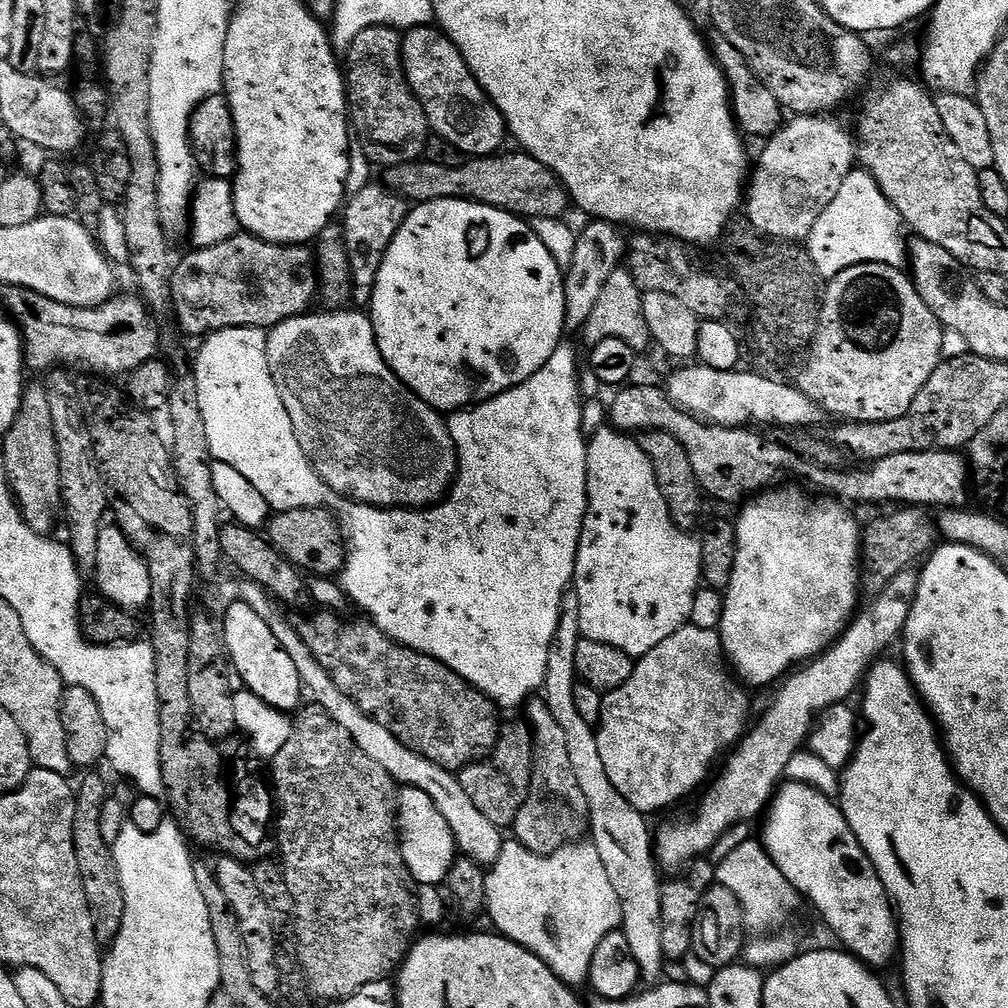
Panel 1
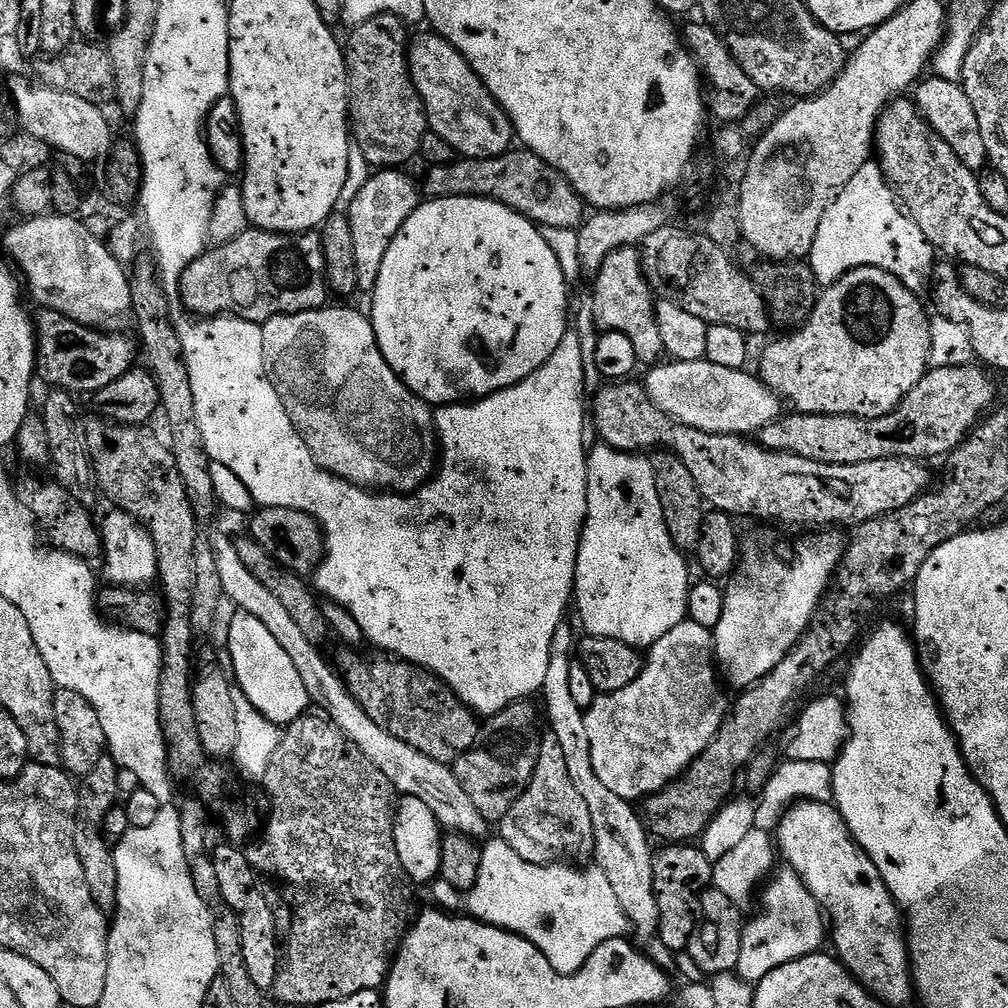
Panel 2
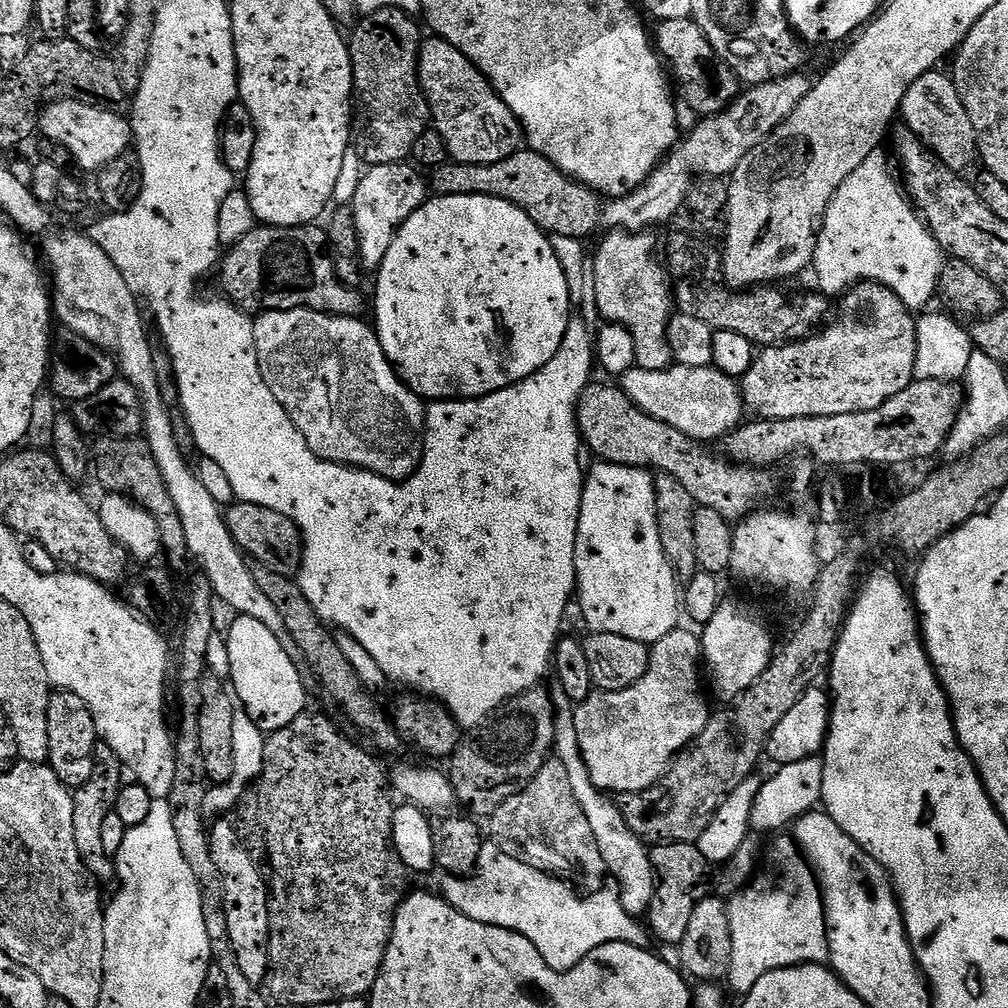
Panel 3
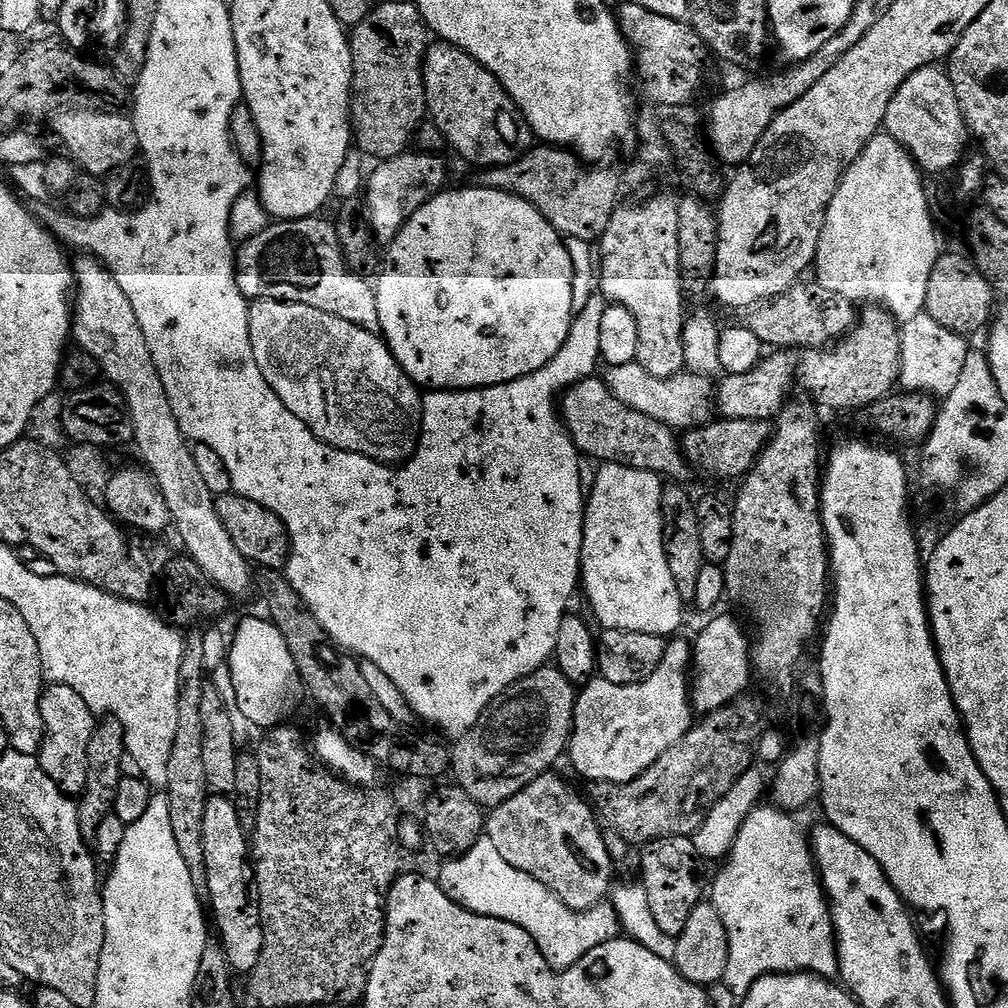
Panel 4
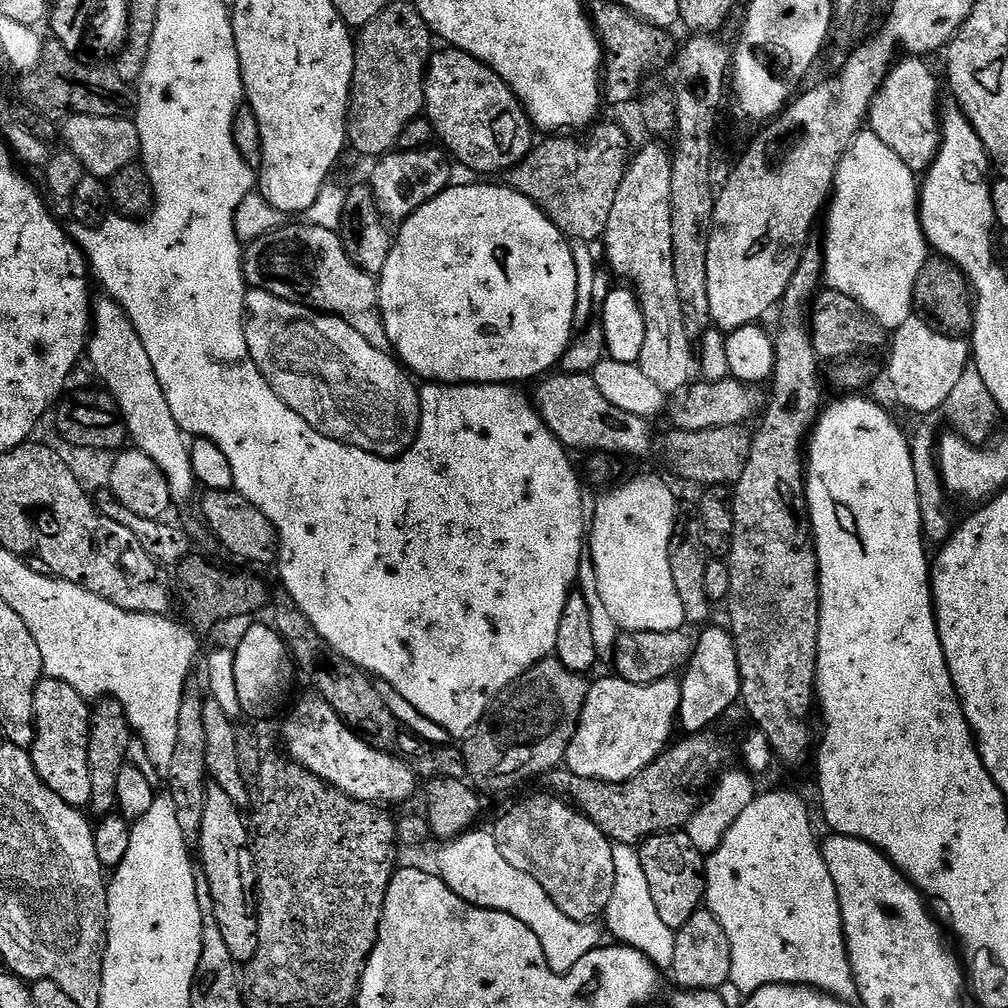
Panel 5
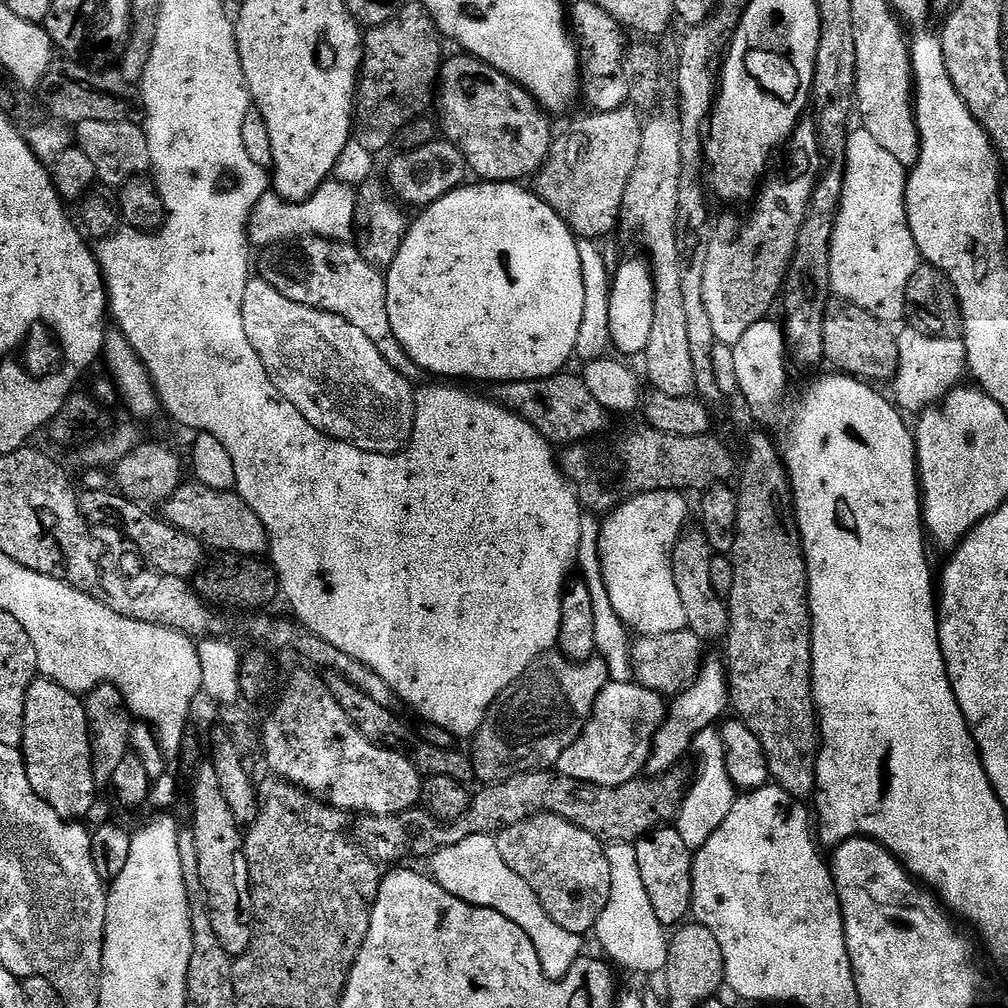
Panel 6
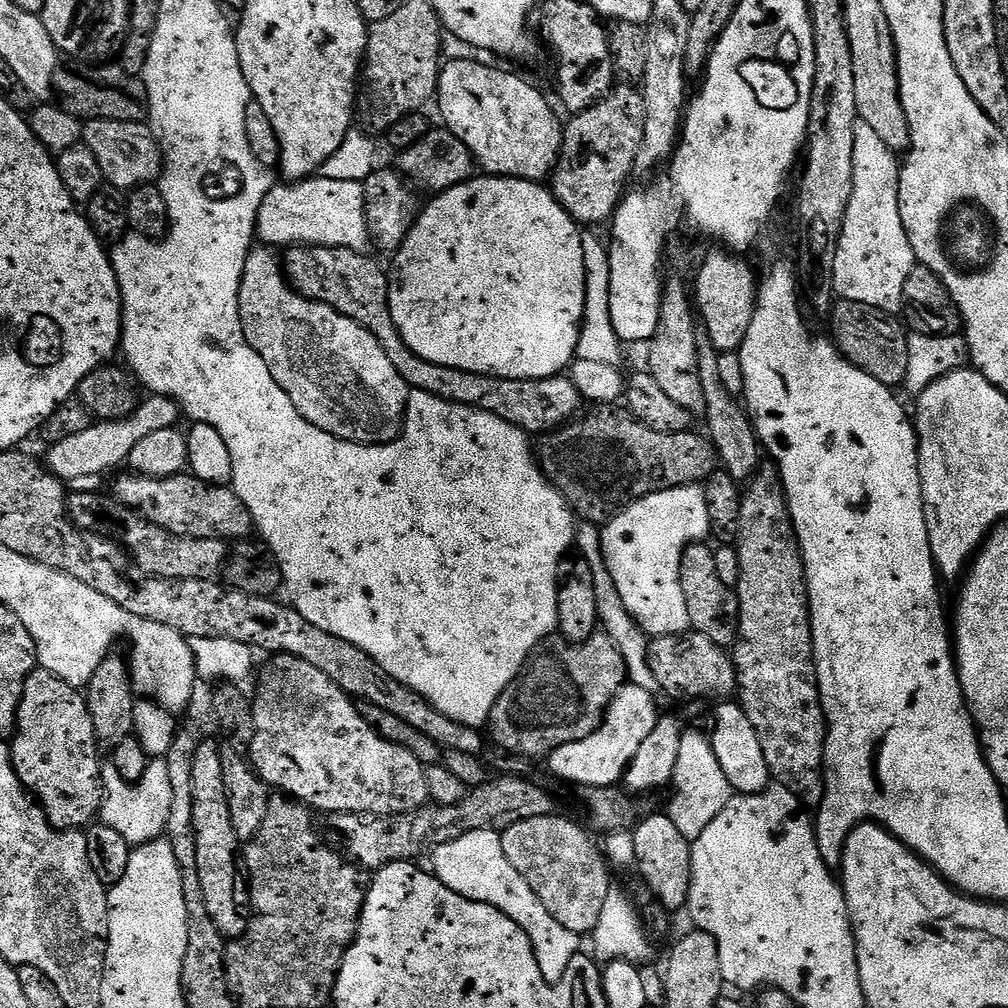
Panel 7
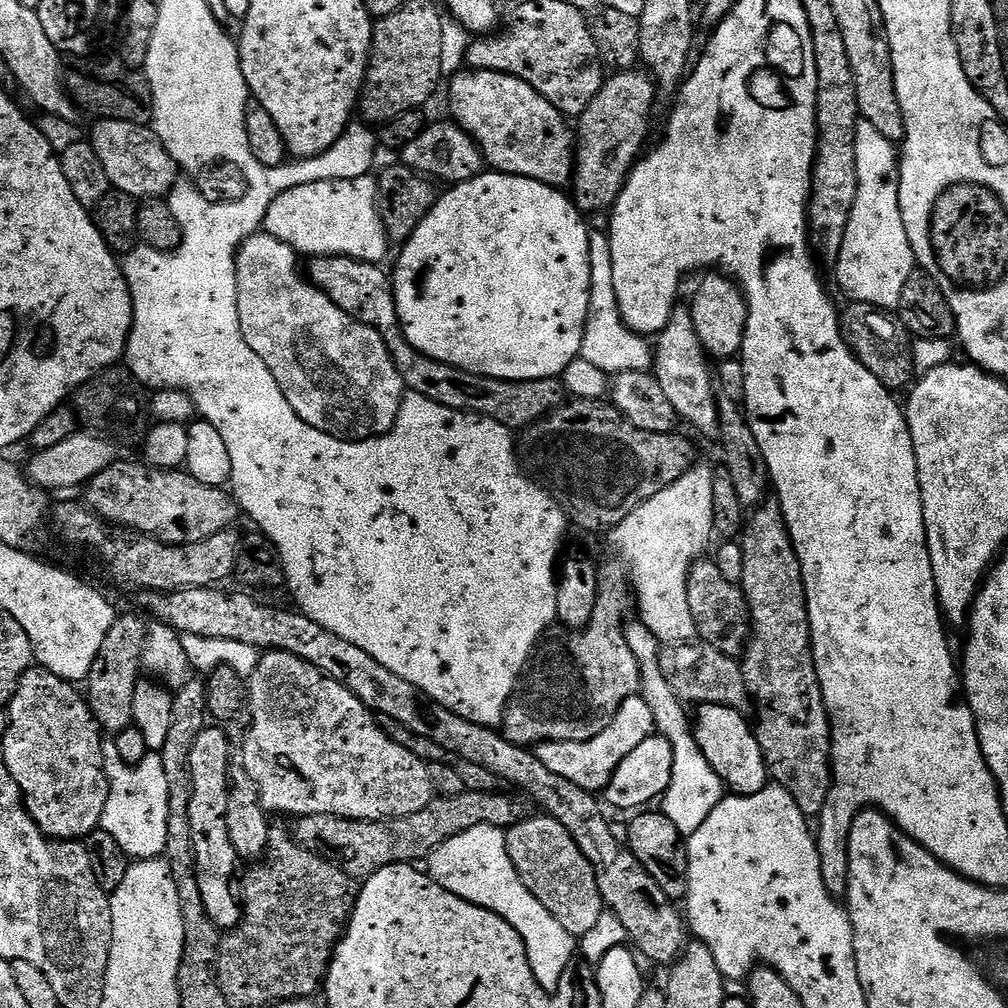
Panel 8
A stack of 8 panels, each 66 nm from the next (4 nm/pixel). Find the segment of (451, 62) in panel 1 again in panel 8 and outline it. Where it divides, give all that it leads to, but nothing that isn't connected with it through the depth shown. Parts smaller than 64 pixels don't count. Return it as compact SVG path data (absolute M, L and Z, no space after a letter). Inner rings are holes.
M477 68L457 72L450 82L451 119L472 135L489 169L530 178L551 188L563 189L571 181L576 162L573 125L534 86L510 74Z

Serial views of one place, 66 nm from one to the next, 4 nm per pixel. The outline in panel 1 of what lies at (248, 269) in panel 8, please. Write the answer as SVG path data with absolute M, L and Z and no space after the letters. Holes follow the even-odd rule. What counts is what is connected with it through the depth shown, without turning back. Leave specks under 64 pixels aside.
M320 310L317 316L305 314L284 320L268 332L266 358L270 366L270 374L274 378L274 386L278 386L278 394L282 398L282 406L286 406L286 414L290 414L290 422L294 426L294 434L298 438L298 446L306 454L306 458L314 466L314 470L326 482L328 489L337 497L354 500L357 504L369 504L375 508L427 508L448 495L448 490L456 479L458 457L456 447L450 438L447 419L435 408L430 407L422 398L418 398L390 370L390 366L382 358L380 347L376 341L376 331L371 319L360 312L341 310L330 312Z

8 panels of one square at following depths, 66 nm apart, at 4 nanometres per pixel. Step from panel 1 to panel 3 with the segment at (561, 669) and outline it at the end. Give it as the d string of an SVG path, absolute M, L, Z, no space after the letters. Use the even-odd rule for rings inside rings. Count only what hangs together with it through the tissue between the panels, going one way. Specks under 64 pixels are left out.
M559 686L551 689L552 704L556 708L556 730L554 734L554 756L566 766L567 777L570 778L571 789L582 811L586 814L594 837L598 844L602 861L607 868L607 875L612 876L615 887L620 894L620 901L626 914L637 918L643 917L648 911L654 896L654 878L652 863L648 857L649 849L643 840L638 839L634 830L626 826L626 818L622 818L619 803L609 793L594 786L594 778L590 778L590 770L586 770L586 762L582 758L582 746L578 746L578 730L574 726L574 705L568 695Z

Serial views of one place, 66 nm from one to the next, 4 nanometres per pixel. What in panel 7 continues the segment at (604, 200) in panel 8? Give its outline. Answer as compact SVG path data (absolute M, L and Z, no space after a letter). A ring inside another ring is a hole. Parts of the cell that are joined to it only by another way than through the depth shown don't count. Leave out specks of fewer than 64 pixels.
M624 82L624 85L613 87L612 91L604 97L600 103L587 108L585 112L575 113L572 121L564 124L564 141L560 157L556 163L556 170L550 177L550 191L556 197L556 201L569 214L573 220L581 226L587 224L607 225L616 214L616 208L626 195L629 187L628 179L636 168L638 158L638 146L644 141L646 130L646 110L644 109L644 93L639 87L631 88L631 83Z

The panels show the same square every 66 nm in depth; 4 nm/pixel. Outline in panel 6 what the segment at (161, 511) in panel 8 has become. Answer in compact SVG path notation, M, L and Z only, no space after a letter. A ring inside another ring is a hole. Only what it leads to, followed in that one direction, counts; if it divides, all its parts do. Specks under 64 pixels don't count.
M184 482L168 500L163 501L163 508L163 519L199 540L205 549L217 548L220 554L233 552L258 557L268 552L268 531L262 526L262 518L250 510L248 503L235 490L216 490L197 482Z

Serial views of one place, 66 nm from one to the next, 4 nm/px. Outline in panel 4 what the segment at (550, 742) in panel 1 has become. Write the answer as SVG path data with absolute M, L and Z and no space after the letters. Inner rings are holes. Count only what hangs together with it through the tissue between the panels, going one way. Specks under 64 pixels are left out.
M551 772L540 775L514 798L491 809L485 821L484 832L486 839L493 843L494 850L497 850L510 866L542 882L570 909L585 912L603 903L611 893L614 884L612 880L614 861L609 854L605 833L592 806L572 792L557 774Z

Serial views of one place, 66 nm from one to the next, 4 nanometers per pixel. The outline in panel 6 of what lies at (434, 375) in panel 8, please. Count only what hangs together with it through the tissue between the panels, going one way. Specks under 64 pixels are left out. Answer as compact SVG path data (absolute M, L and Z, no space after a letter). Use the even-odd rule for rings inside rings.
M298 236L269 245L259 256L260 261L254 264L255 271L257 268L259 279L270 282L278 294L290 298L290 302L346 318L350 326L362 330L362 334L374 342L378 354L382 354L382 358L386 358L386 362L390 362L402 378L419 381L422 370L408 357L406 350L402 350L390 326L390 314L386 310L388 282L385 273L363 260L351 243L327 240L321 236ZM565 370L541 380L510 380L501 383L499 403L530 422L534 430L538 430L556 446L567 446L607 433L610 428L608 409L600 405L598 398L594 398L590 390L586 390L584 379L579 375L571 376L570 372Z

